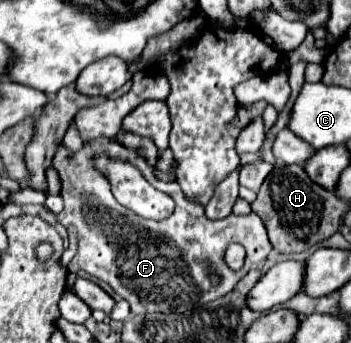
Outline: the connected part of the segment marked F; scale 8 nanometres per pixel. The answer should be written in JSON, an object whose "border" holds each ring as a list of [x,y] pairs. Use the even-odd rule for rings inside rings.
{"border":[[[98,137],[98,139],[92,139],[88,143],[82,145],[80,151],[76,153],[70,153],[68,147],[64,143],[58,143],[58,149],[56,149],[56,155],[52,159],[52,167],[58,171],[58,177],[60,177],[60,197],[64,199],[64,209],[62,213],[56,215],[56,221],[62,225],[62,227],[74,227],[76,229],[76,235],[78,235],[78,253],[76,257],[70,261],[68,269],[70,271],[86,271],[88,275],[92,277],[98,277],[102,281],[106,281],[120,297],[124,297],[128,303],[130,303],[130,309],[132,313],[140,315],[144,311],[148,313],[154,313],[154,311],[160,311],[160,313],[184,313],[192,307],[198,307],[198,305],[204,305],[208,301],[214,301],[226,293],[230,293],[234,289],[234,285],[254,267],[254,265],[260,265],[270,253],[272,253],[272,243],[268,243],[268,235],[266,235],[266,227],[262,223],[262,219],[254,213],[248,213],[248,215],[228,215],[226,219],[220,219],[220,221],[208,221],[206,215],[204,215],[204,209],[192,201],[188,201],[180,189],[178,183],[164,183],[160,179],[156,179],[154,175],[154,167],[148,165],[142,149],[132,149],[132,147],[126,147],[122,143],[118,143],[114,137],[108,139],[108,137]],[[98,151],[106,151],[110,157],[116,157],[116,159],[124,159],[124,161],[130,161],[134,163],[142,175],[148,179],[150,185],[154,185],[156,189],[168,193],[174,201],[176,201],[176,209],[170,217],[162,219],[162,221],[152,221],[152,219],[138,219],[138,215],[126,211],[126,207],[122,207],[112,191],[110,191],[110,183],[108,179],[98,173],[92,165],[92,155],[98,153]],[[108,215],[126,215],[126,219],[108,219]],[[230,243],[238,243],[246,249],[246,261],[244,261],[244,267],[234,271],[226,265],[224,261],[224,253],[228,249]],[[208,263],[222,275],[222,281],[218,285],[212,285],[208,281]]]}

